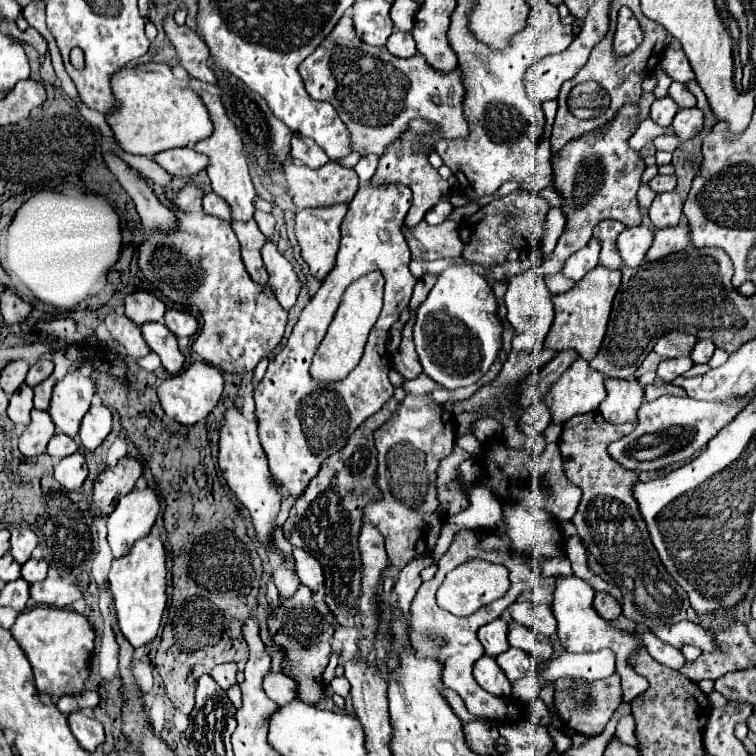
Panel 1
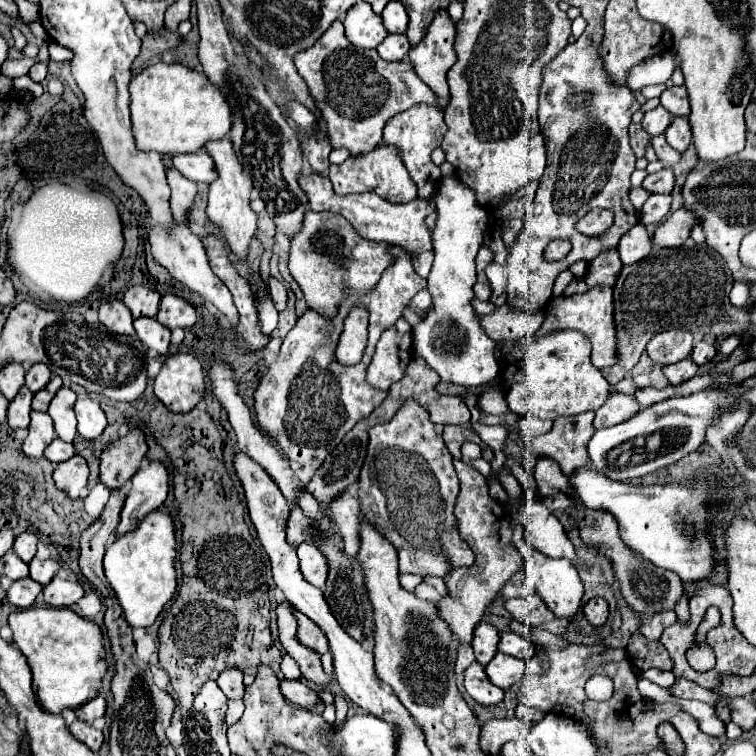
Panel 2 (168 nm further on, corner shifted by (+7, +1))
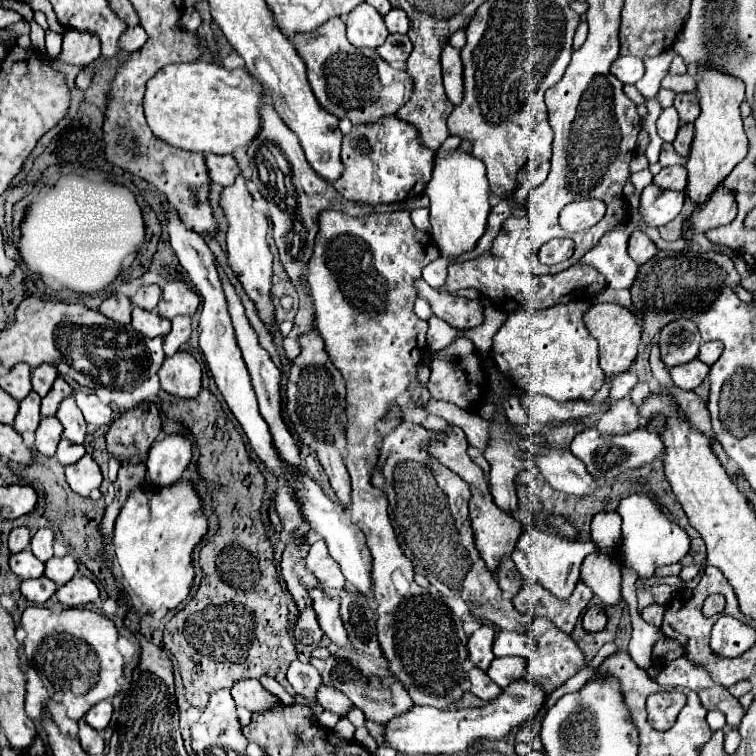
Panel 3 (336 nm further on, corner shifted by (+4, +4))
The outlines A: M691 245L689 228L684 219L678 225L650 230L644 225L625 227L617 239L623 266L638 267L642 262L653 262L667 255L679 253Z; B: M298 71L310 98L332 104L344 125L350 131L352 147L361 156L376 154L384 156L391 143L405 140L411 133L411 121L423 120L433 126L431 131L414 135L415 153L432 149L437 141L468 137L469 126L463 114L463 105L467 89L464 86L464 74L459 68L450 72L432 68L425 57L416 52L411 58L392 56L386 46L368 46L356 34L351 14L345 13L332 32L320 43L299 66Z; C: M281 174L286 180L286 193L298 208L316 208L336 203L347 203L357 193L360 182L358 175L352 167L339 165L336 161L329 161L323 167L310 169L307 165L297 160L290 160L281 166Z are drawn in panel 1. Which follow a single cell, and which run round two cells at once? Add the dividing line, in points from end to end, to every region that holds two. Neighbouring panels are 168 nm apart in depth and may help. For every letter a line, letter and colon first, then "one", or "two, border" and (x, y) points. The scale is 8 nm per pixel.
A: two, border (654, 230), (652, 242), (645, 252), (645, 261)
B: one
C: one

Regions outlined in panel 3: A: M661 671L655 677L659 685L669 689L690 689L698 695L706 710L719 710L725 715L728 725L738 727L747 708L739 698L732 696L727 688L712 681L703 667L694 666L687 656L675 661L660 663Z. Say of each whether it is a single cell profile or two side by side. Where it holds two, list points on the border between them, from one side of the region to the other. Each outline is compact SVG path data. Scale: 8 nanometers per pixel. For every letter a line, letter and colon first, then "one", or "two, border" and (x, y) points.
A: one

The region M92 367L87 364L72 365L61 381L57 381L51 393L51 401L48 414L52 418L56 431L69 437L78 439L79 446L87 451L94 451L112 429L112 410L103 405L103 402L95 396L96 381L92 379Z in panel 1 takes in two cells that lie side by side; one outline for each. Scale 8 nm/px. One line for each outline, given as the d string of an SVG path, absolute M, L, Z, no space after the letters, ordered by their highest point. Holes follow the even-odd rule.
M87 364L72 365L72 370L61 381L57 381L51 393L48 414L52 418L56 431L75 439L77 439L80 425L90 410L91 401L96 393L96 381L90 375L91 370L92 367Z
M94 396L91 401L90 410L84 416L77 436L79 446L87 451L94 451L112 429L112 410L103 405L103 402Z

